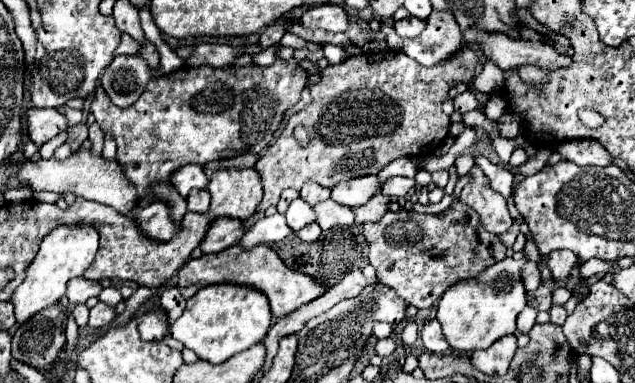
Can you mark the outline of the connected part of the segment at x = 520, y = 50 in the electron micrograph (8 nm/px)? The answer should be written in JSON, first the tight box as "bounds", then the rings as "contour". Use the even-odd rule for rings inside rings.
{"bounds":[465,28,571,70],"contour":[[[475,28],[465,32],[469,44],[479,44],[481,52],[495,62],[501,70],[511,70],[515,66],[533,64],[547,70],[565,68],[571,64],[569,54],[559,54],[549,44],[531,42],[531,40],[511,40],[505,34],[487,34]]]}

